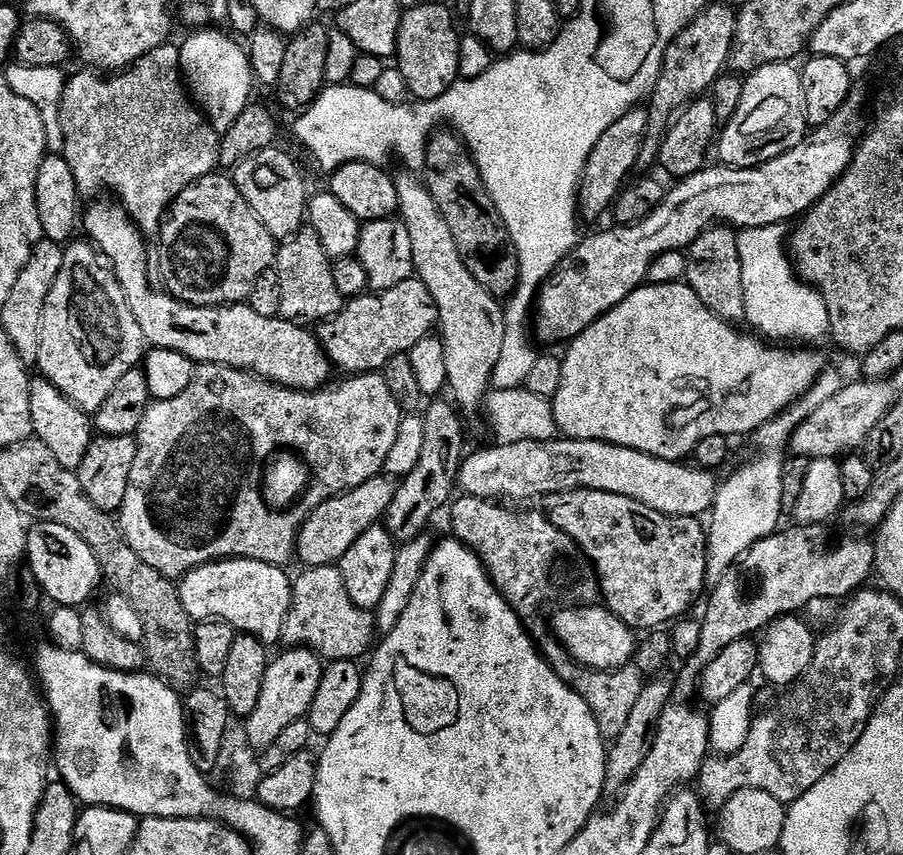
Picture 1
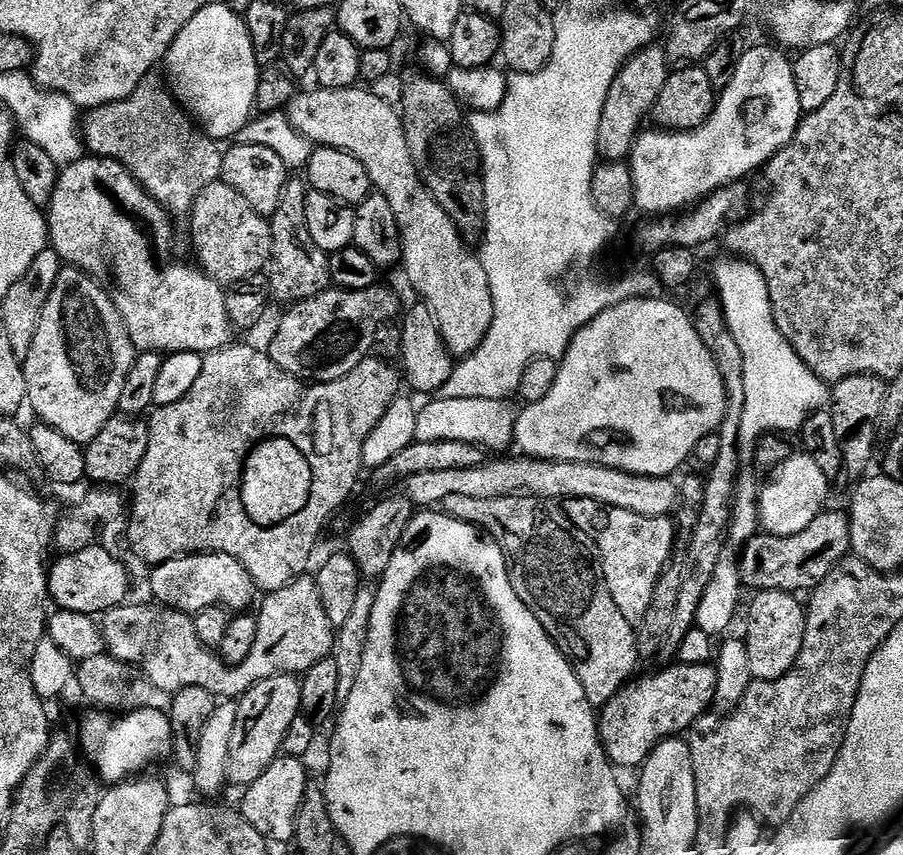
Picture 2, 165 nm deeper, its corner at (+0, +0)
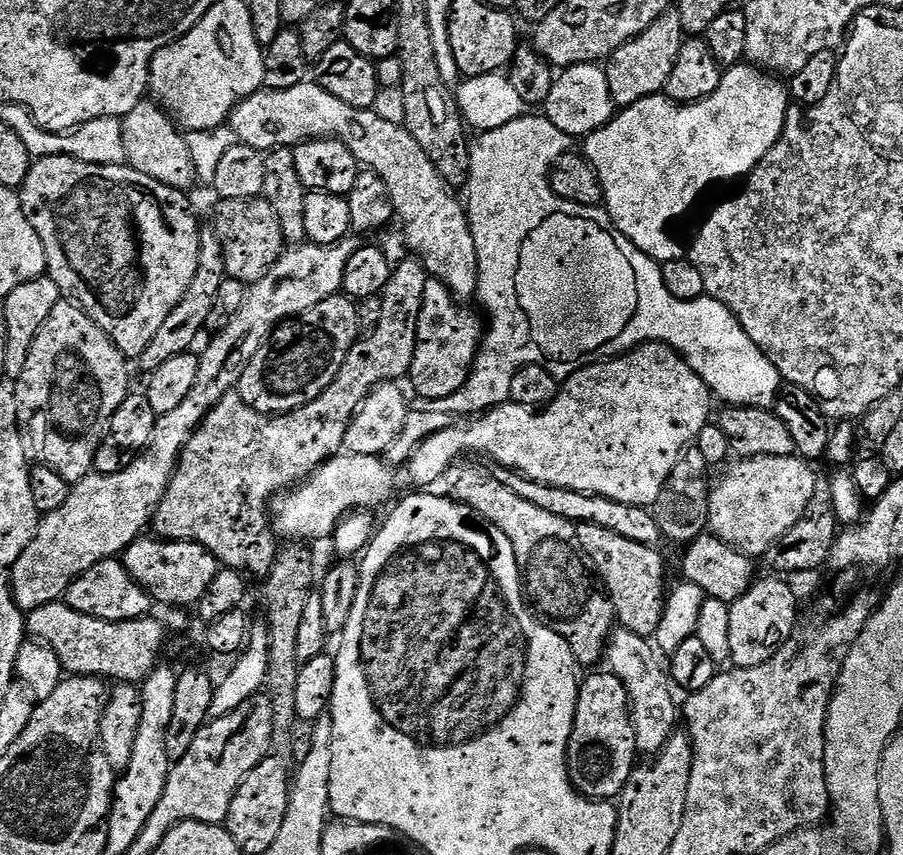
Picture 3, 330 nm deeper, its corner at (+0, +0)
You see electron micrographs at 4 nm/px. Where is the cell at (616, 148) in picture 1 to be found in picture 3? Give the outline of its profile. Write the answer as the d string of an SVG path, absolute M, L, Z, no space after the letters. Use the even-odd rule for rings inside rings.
M669 10L654 22L650 22L650 26L642 30L642 34L618 46L618 50L612 53L606 64L613 105L617 109L629 108L642 98L663 93L666 82L670 78L670 70L674 70L674 62L678 62L681 43L680 13Z

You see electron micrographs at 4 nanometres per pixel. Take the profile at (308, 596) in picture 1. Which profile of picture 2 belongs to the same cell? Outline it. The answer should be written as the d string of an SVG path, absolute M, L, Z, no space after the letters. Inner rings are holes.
M312 578L292 580L276 592L267 593L263 597L264 605L256 616L258 636L254 638L254 646L250 649L244 662L226 664L219 655L213 654L204 647L194 630L194 619L187 612L180 612L177 608L166 608L159 602L152 604L132 604L125 602L118 608L112 608L103 613L99 621L100 631L103 633L103 647L107 655L118 658L127 664L133 664L144 673L157 693L175 694L186 686L202 686L202 690L210 690L210 694L224 702L236 702L246 695L258 682L271 676L290 676L303 674L318 662L329 659L333 655L333 645L337 633L330 622L326 610L322 606L320 592L316 588L316 581Z

